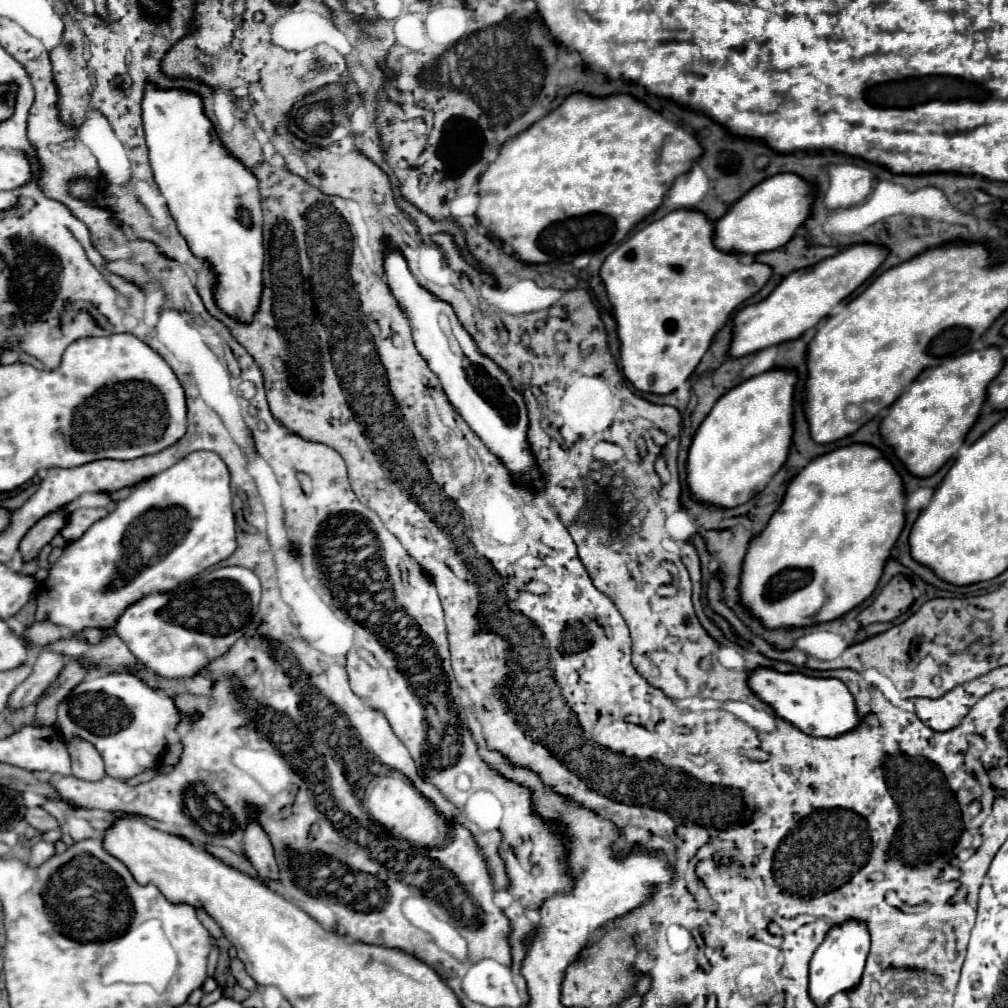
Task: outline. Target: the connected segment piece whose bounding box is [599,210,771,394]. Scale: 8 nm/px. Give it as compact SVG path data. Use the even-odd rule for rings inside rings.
M675 210L637 230L627 242L615 248L599 268L601 282L605 284L607 298L617 320L623 374L641 392L669 394L687 382L707 352L715 332L721 330L733 310L743 300L759 292L771 276L771 268L765 264L739 264L737 254L717 250L713 246L713 232L715 226L703 212Z

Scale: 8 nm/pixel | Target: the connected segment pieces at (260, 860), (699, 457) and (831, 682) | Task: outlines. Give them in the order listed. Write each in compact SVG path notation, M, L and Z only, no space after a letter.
M251 820L245 828L243 848L245 848L245 856L251 860L261 880L279 882L279 868L273 856L273 846L267 834L263 832L263 828L255 820Z
M767 370L717 400L697 428L687 454L687 486L693 500L737 508L769 484L789 454L795 382L791 370Z
M757 668L755 672L751 672L747 684L763 702L767 702L775 710L779 718L791 722L809 736L835 738L851 732L861 722L853 694L837 678L811 678L799 672L781 674L769 668Z

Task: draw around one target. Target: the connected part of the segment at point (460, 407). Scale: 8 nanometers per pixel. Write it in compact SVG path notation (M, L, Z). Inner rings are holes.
M385 250L385 274L393 296L411 322L415 346L437 374L449 402L485 446L503 460L519 484L535 484L537 466L527 444L527 408L523 396L511 386L509 376L477 350L467 330L459 324L453 308L417 284L399 250Z

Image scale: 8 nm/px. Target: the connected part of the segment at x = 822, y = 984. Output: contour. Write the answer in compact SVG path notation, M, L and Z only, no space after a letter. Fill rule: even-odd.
M845 920L835 924L821 946L815 950L811 964L809 964L809 996L817 1006L823 1006L833 998L833 994L841 990L851 990L859 984L865 958L869 954L869 928L863 920Z

